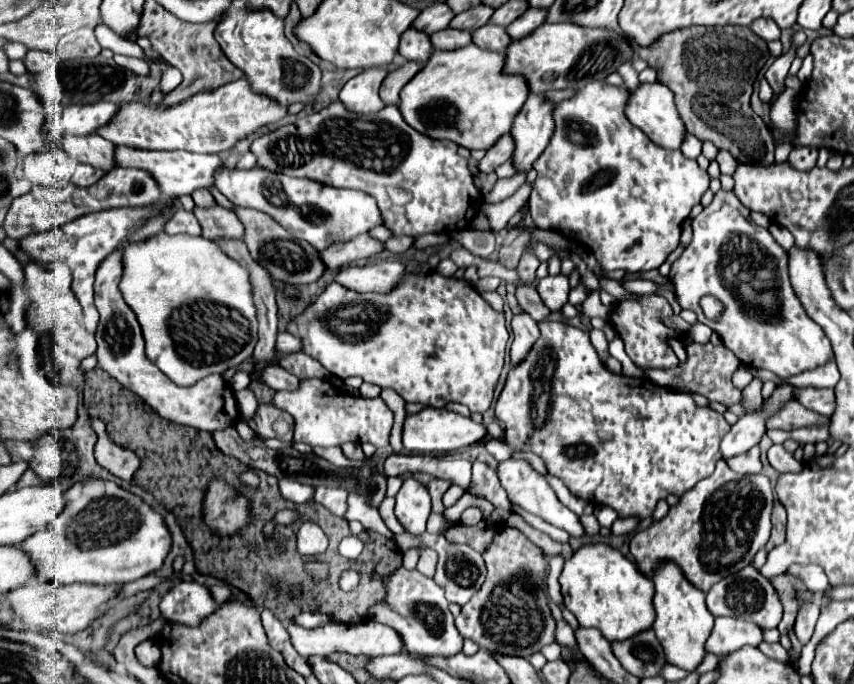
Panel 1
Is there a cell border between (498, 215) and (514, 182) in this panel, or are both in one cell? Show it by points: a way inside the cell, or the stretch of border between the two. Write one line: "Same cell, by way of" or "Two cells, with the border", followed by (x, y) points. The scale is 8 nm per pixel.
Two cells, with the border (483, 203), (500, 203), (513, 196), (521, 185), (527, 183)

